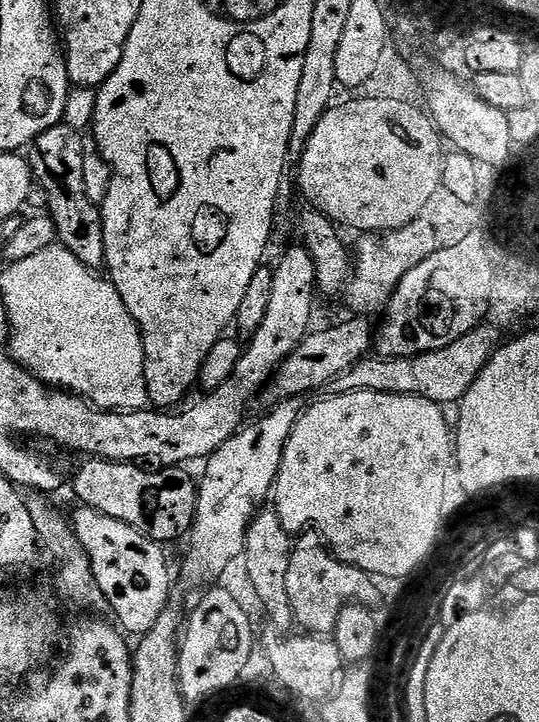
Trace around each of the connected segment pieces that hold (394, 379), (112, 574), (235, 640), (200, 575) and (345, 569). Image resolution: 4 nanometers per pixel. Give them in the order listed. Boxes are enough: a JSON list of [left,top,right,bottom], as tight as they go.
[[327,326,498,405],[70,506,170,634],[180,586,254,701],[180,398,302,590],[286,530,381,634]]

